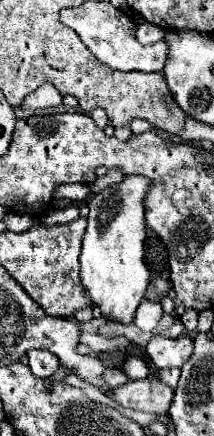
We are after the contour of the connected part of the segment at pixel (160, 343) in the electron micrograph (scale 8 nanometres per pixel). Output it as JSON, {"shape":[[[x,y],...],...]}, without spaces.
{"shape":[[[154,333],[146,345],[146,353],[158,369],[182,367],[182,363],[192,353],[192,339],[190,337],[168,339],[162,337],[160,333]]]}

